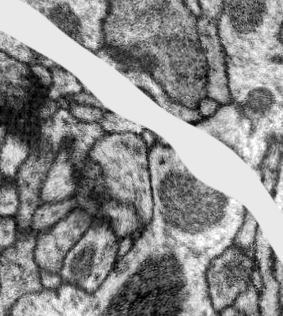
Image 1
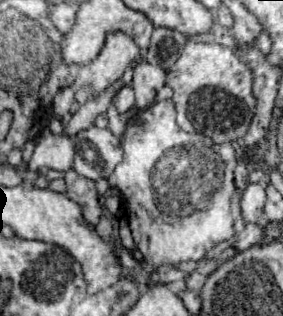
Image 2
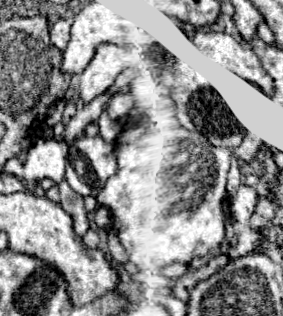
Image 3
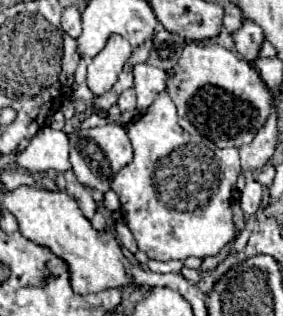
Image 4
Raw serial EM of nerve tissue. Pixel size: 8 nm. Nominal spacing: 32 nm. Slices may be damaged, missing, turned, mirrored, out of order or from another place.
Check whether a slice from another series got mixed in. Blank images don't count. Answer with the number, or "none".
1

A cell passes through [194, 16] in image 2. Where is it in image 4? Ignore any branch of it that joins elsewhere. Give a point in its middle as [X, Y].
[195, 20]

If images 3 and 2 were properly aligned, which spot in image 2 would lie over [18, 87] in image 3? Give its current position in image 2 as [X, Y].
[21, 68]

